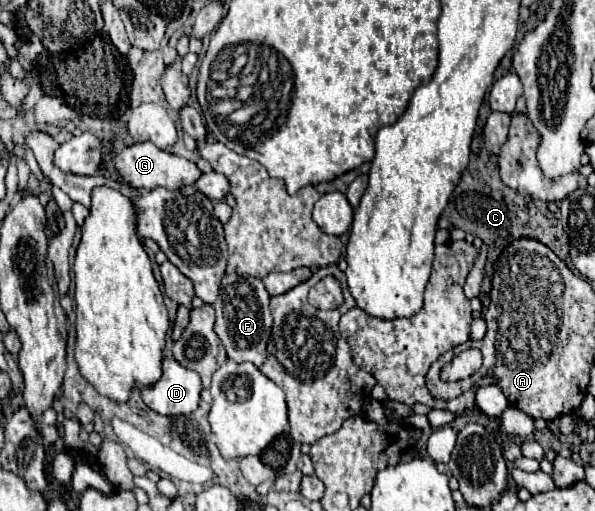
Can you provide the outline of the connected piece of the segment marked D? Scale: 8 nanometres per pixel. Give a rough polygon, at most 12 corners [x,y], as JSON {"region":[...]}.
{"region":[[164,357],[162,377],[140,389],[160,415],[190,415],[202,383],[194,369]]}

